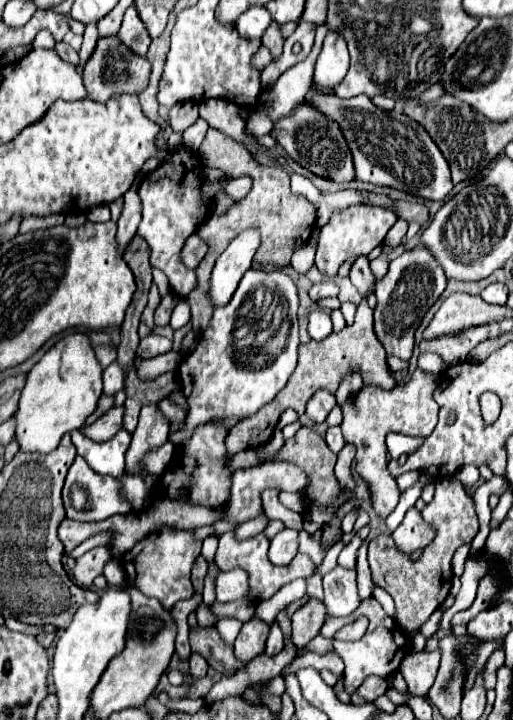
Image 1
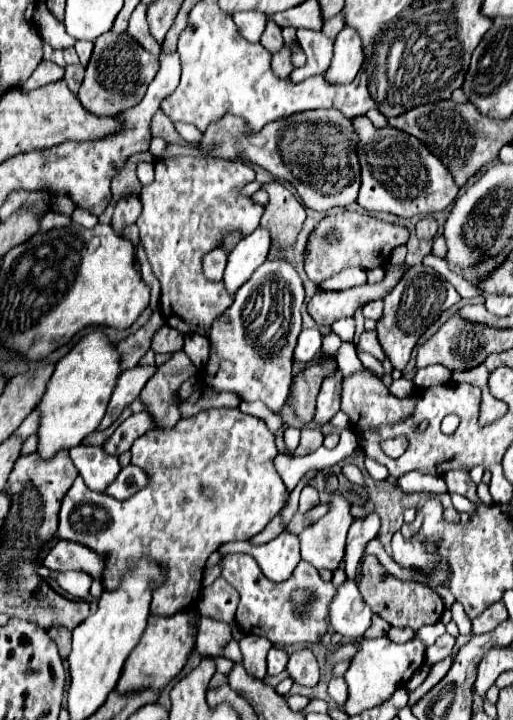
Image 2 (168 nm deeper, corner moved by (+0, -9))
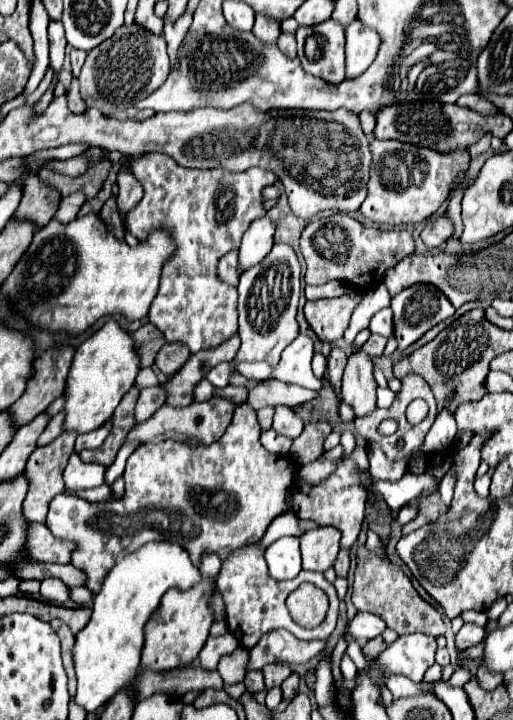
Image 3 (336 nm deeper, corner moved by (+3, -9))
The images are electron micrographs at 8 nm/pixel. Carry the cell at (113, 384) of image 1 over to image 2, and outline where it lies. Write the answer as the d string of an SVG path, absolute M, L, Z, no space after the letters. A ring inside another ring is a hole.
M136 365L134 369L128 369L120 375L118 379L118 385L112 393L112 399L110 399L110 405L108 405L108 411L102 419L102 423L98 425L98 431L104 431L108 429L118 417L120 413L124 411L124 407L128 407L138 395L140 391L144 389L148 377L152 377L156 371L156 367L142 367L142 365Z

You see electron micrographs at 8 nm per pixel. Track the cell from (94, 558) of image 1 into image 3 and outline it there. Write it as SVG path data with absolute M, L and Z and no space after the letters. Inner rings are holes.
M47 577L41 581L41 595L47 601L55 601L63 605L69 601L69 587L65 587L65 583L57 577Z

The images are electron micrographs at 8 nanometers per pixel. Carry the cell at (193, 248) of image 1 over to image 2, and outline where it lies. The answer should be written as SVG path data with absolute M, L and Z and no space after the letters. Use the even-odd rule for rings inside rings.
M214 249L204 257L202 271L210 281L222 281L226 263L228 263L228 251L226 249Z

